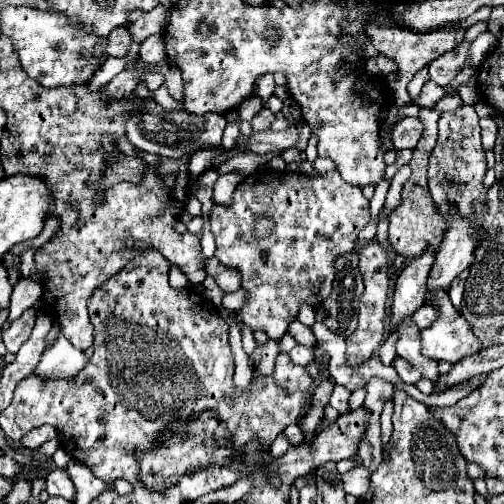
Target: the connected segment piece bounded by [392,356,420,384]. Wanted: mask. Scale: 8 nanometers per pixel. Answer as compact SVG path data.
M398 356L398 358L392 362L392 366L406 384L416 384L416 382L420 380L420 372L418 372L414 366L410 366L404 358Z

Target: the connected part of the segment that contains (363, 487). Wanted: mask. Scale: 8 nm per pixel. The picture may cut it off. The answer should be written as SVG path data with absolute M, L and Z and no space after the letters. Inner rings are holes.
M356 466L350 472L342 474L342 482L344 482L346 494L364 496L368 486L370 486L370 470L364 468L364 466Z

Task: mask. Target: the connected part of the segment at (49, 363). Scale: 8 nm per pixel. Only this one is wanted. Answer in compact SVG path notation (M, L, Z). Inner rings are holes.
M62 334L56 344L44 350L42 360L36 368L40 378L70 378L76 376L88 364L88 356L82 350L76 350Z

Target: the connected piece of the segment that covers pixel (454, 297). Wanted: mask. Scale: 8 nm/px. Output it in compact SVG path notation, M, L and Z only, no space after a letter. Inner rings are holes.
M464 270L462 274L458 274L458 276L456 276L456 282L452 282L452 286L450 286L450 300L452 300L452 304L454 304L456 308L461 308L462 292L464 292L464 284L466 284L468 274L470 274L468 270Z

